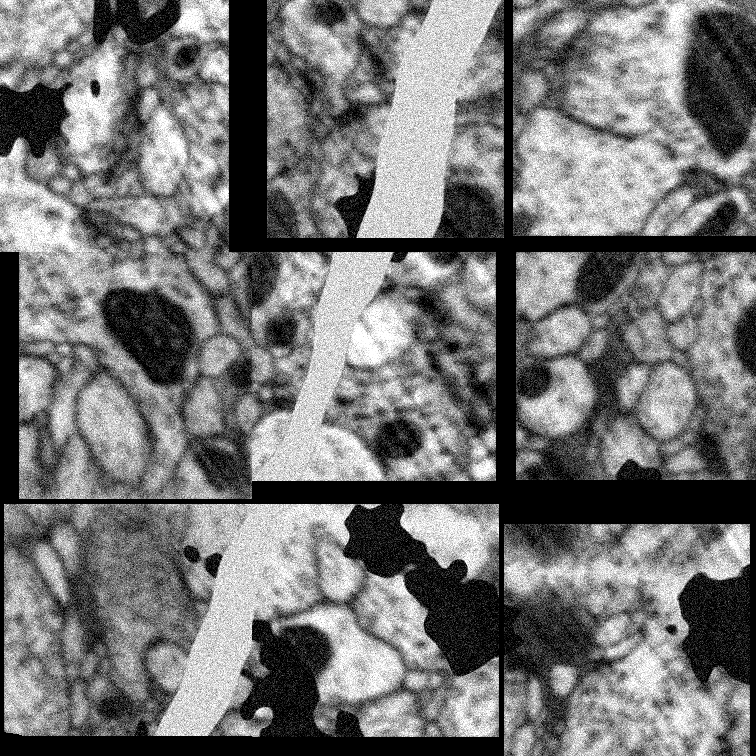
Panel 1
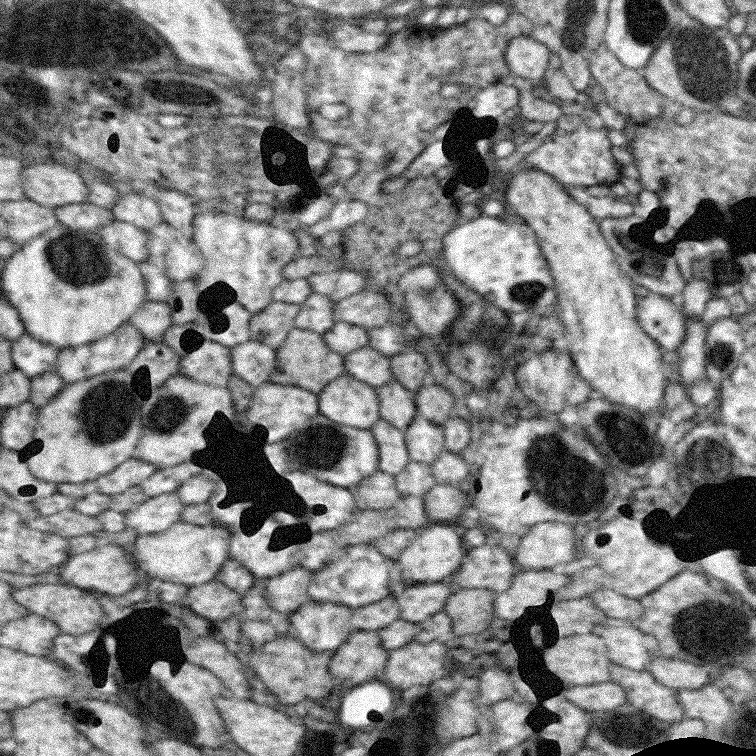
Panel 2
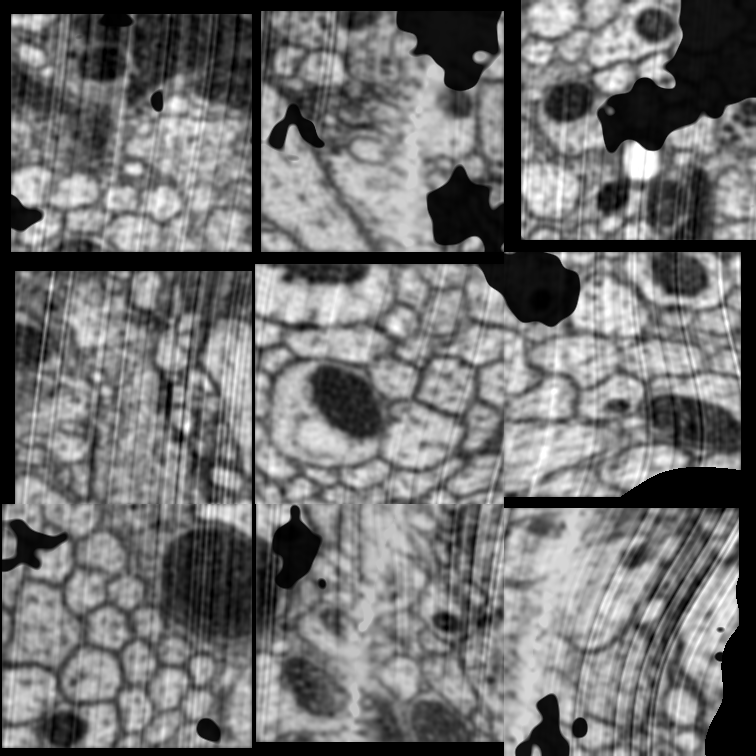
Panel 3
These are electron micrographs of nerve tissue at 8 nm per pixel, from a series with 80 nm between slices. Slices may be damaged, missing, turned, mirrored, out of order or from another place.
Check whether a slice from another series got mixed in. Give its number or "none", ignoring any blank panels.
1

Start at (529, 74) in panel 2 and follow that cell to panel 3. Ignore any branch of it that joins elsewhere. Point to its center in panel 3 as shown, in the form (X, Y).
(325, 69)

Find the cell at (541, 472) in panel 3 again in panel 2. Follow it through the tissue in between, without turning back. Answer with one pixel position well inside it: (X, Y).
(14, 679)

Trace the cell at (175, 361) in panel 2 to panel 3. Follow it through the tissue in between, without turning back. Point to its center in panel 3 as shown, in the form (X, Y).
(395, 380)

